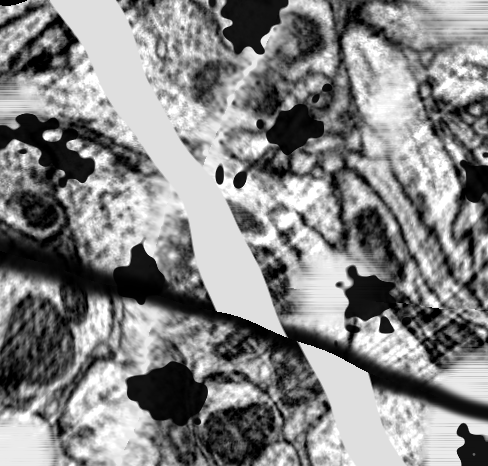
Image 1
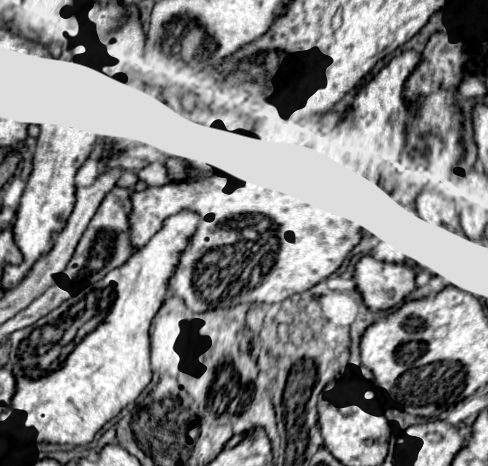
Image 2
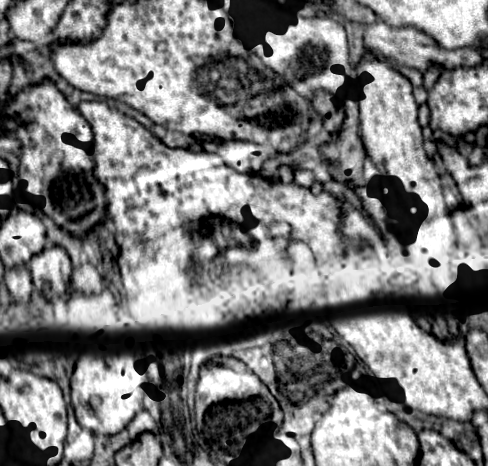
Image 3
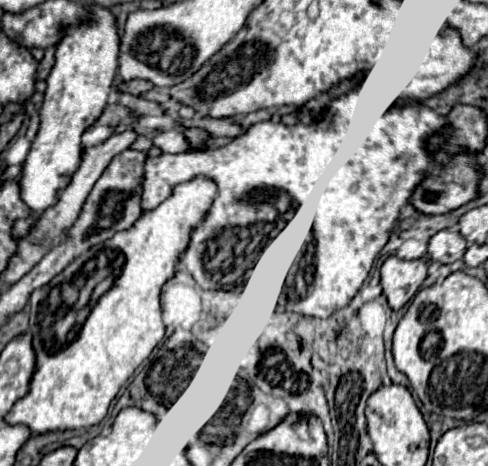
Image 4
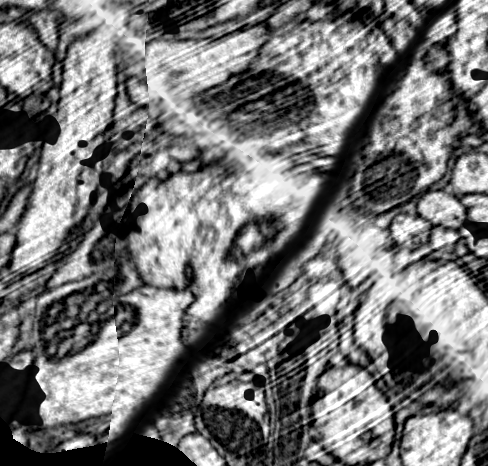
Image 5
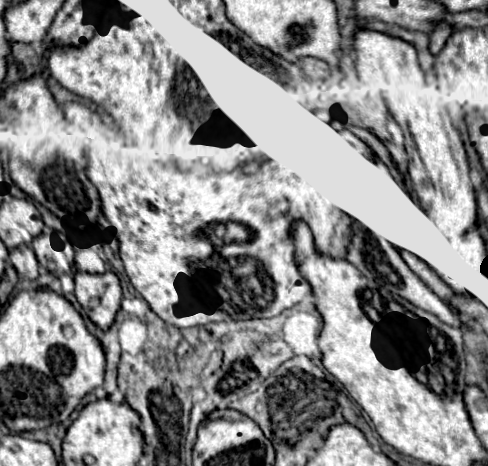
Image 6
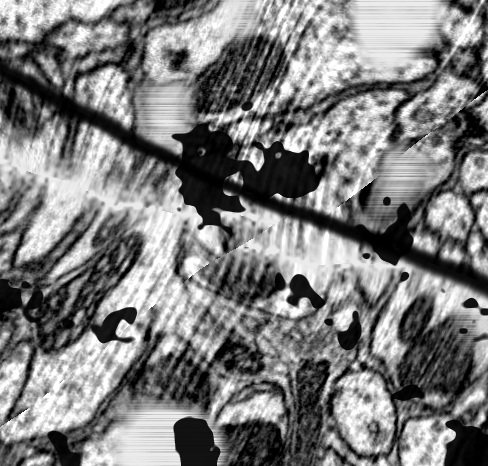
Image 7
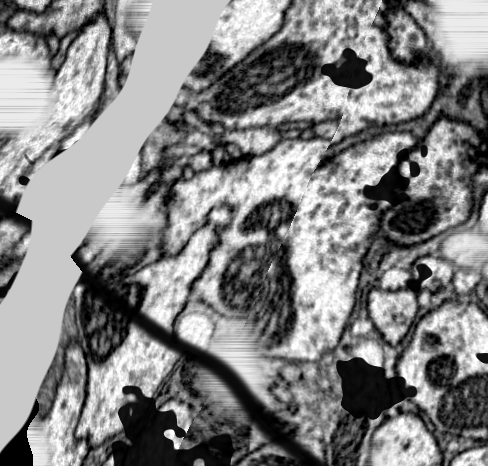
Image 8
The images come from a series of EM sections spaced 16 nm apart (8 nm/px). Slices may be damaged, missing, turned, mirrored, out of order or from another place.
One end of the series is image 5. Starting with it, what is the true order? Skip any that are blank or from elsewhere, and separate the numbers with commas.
5, 7, 6, 3, 8, 1, 2, 4

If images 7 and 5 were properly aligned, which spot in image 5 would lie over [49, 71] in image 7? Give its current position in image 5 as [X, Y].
[44, 34]

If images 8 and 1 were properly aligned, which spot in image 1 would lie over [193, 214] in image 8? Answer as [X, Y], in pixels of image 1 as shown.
[317, 213]

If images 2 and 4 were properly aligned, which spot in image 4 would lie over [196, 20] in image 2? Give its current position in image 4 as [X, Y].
[174, 34]

